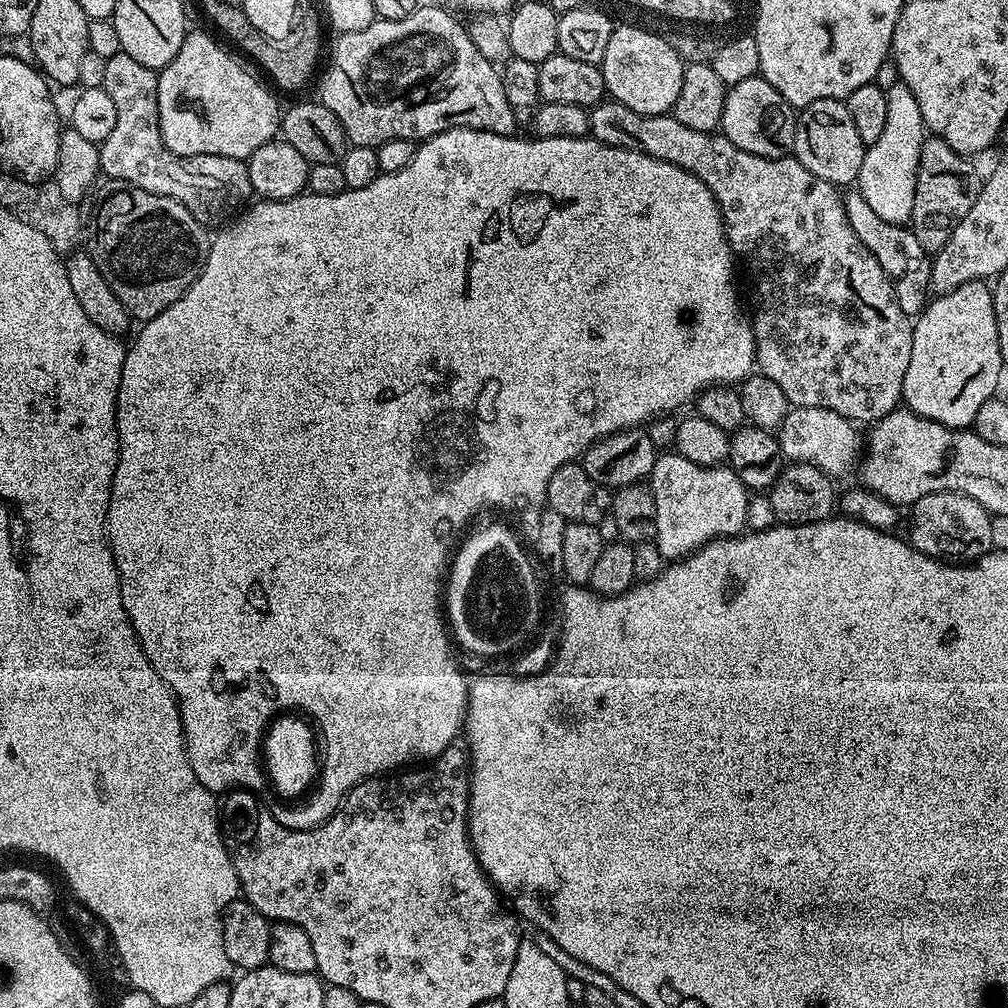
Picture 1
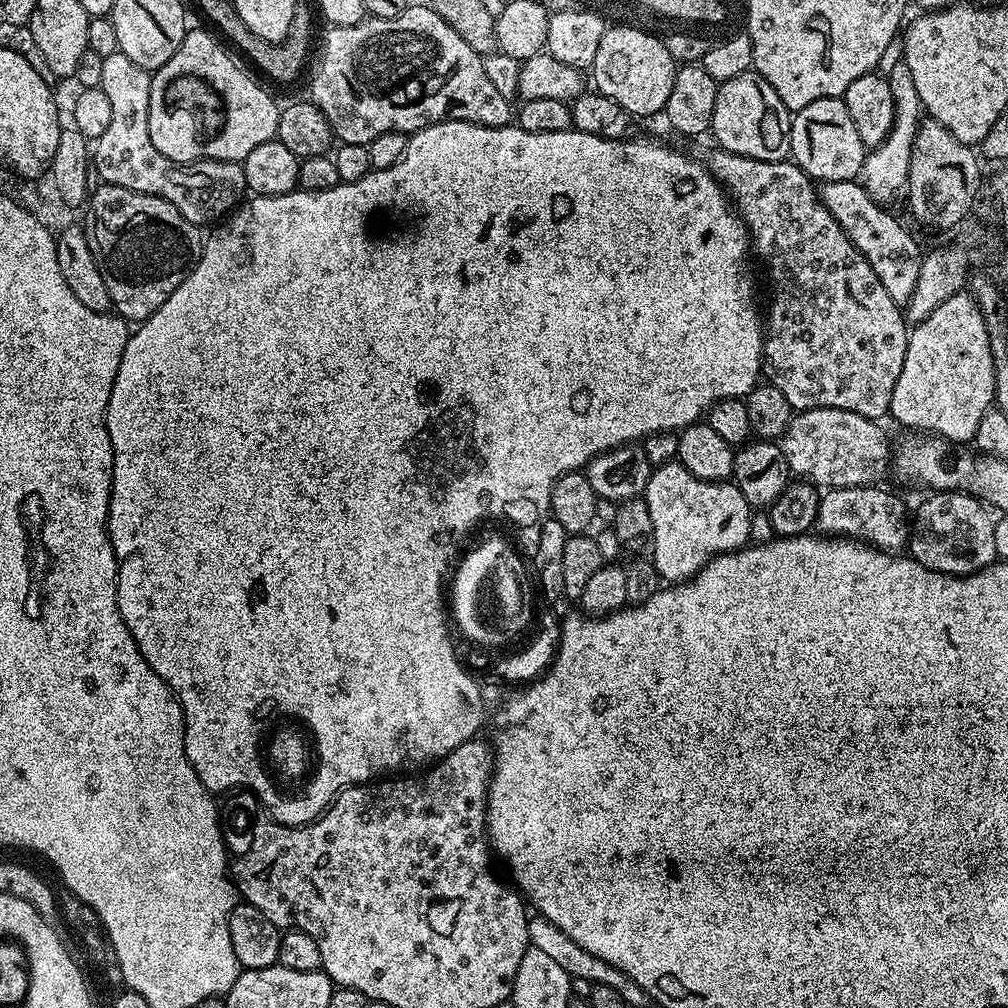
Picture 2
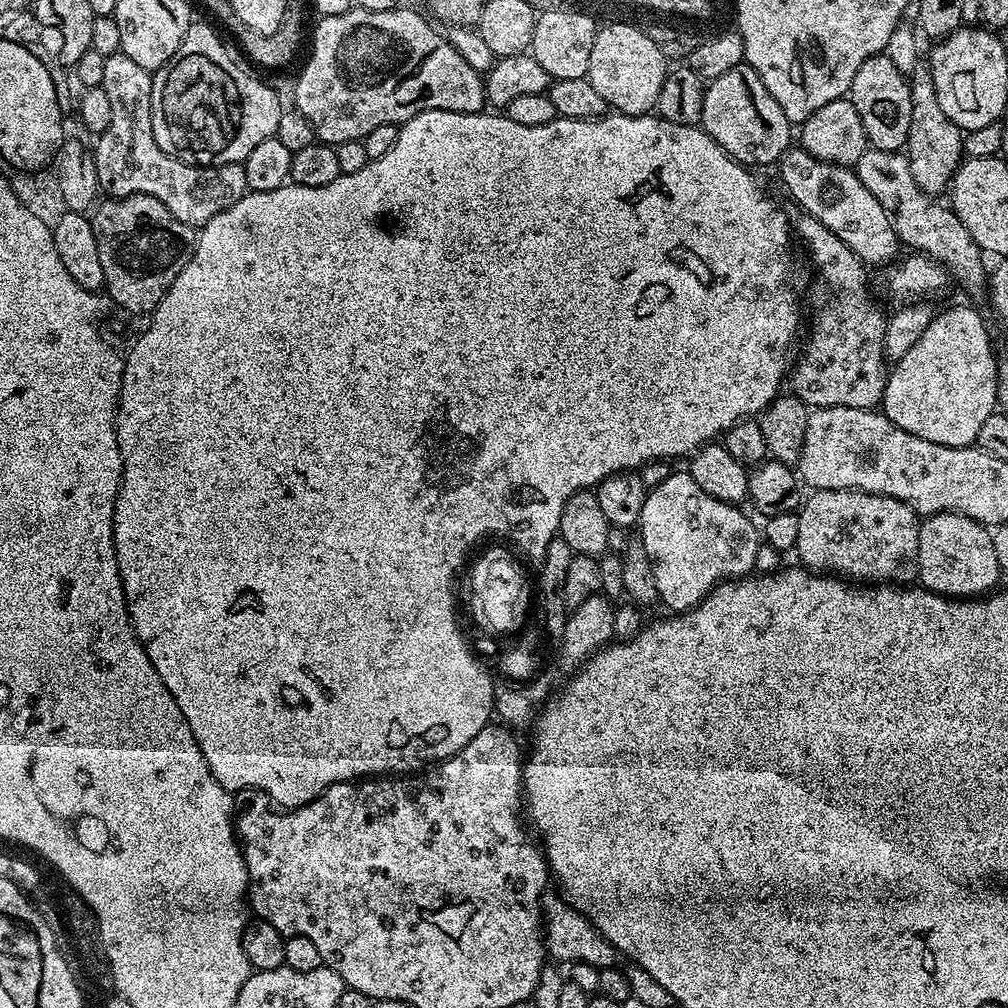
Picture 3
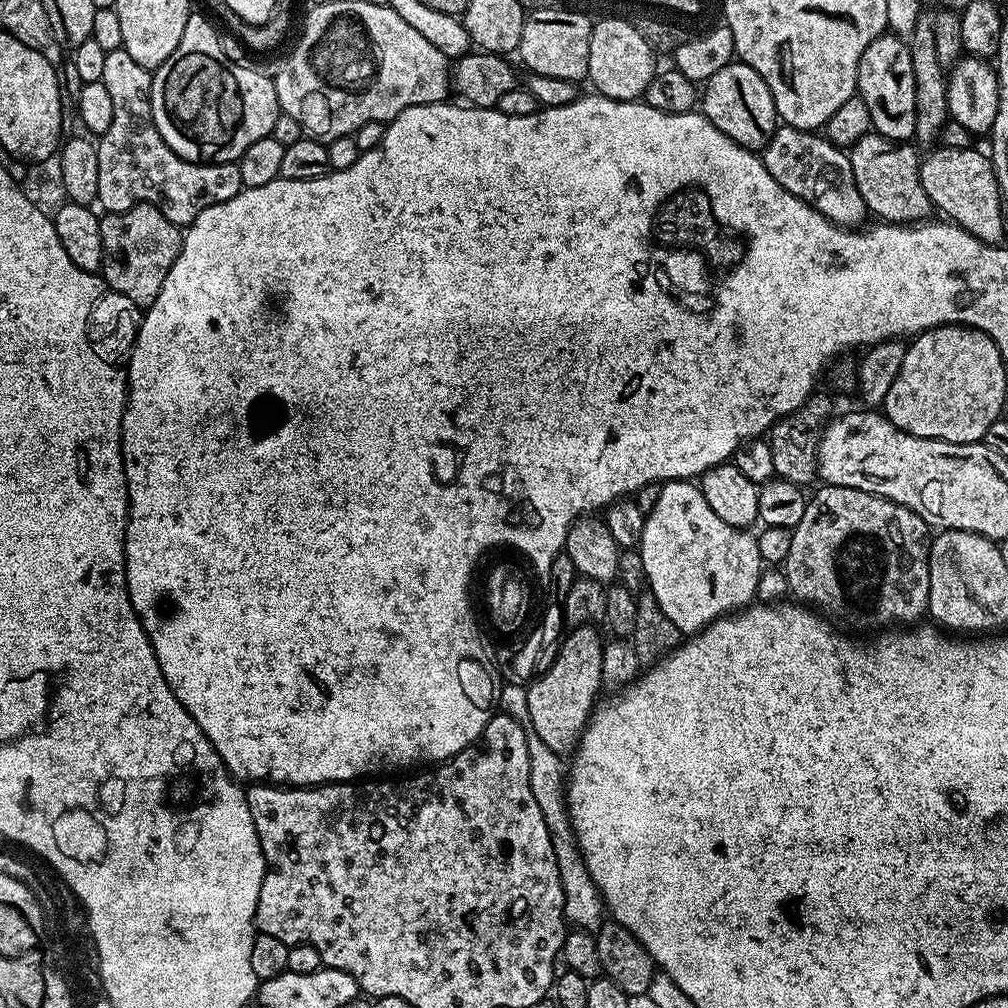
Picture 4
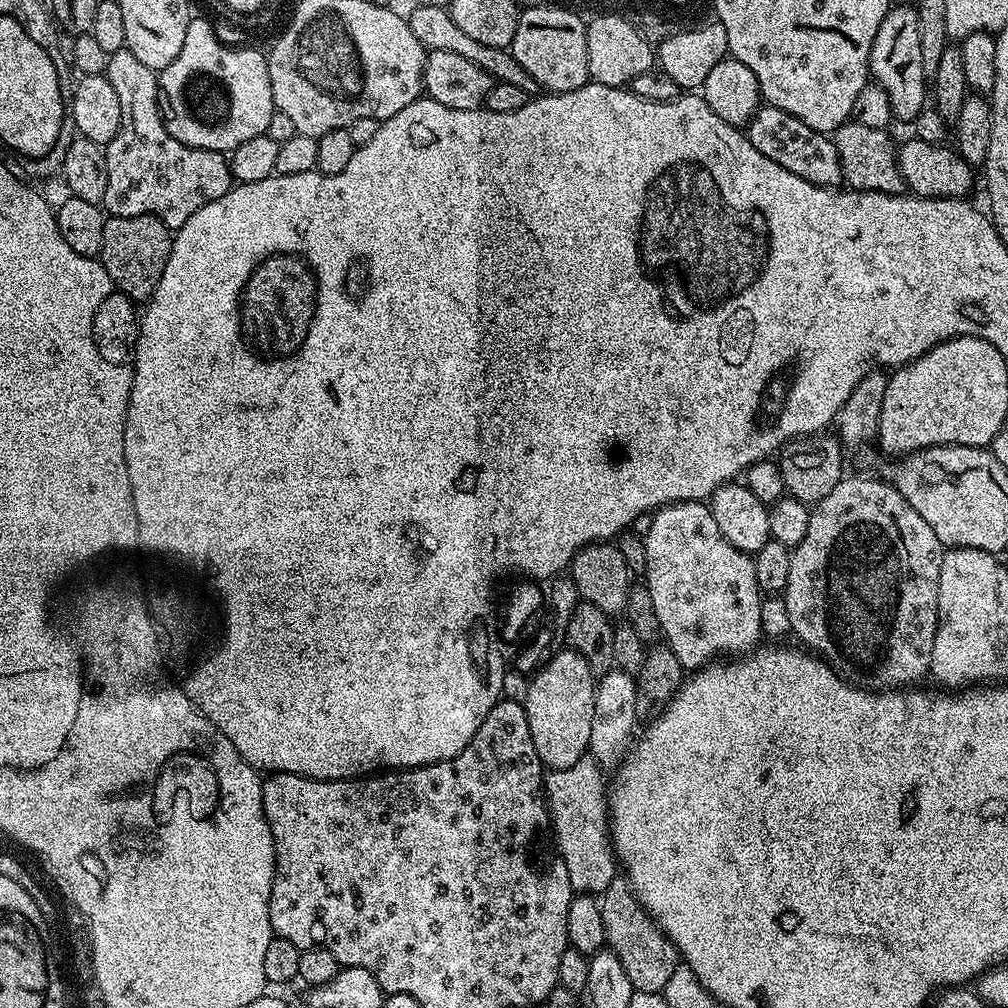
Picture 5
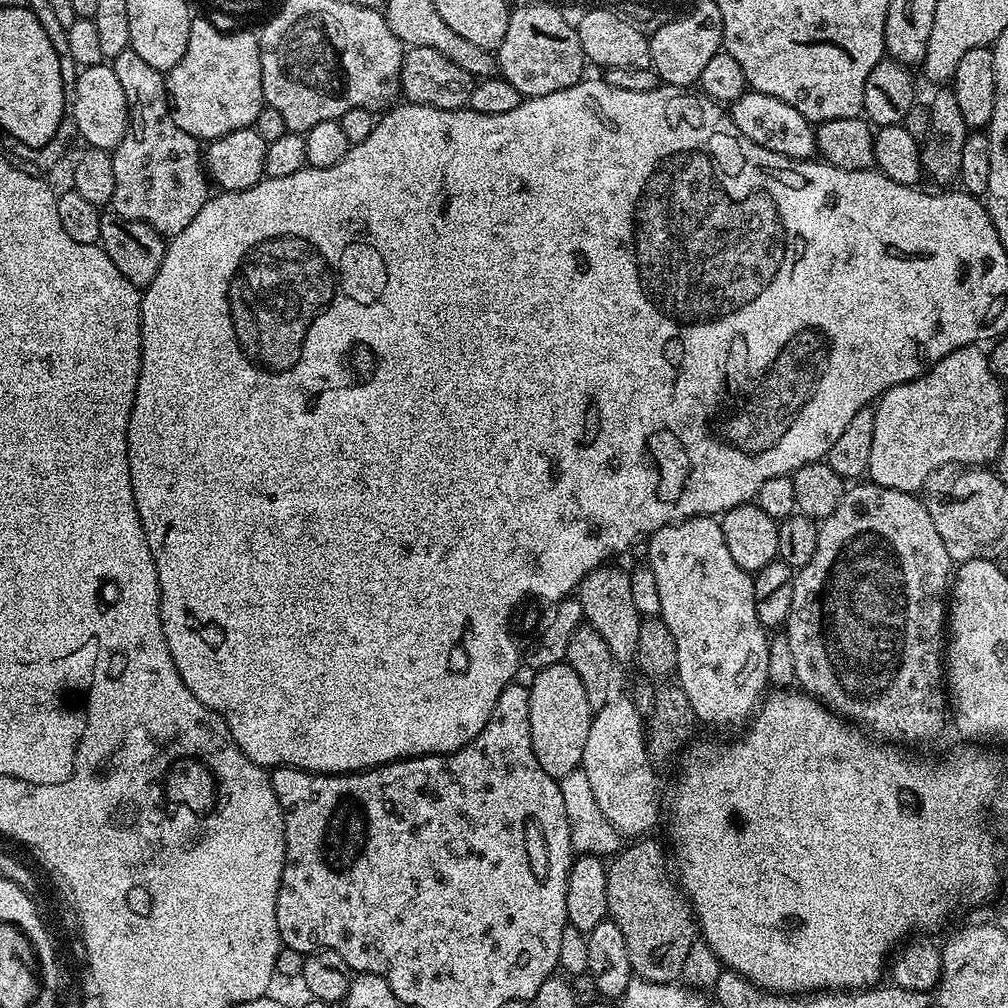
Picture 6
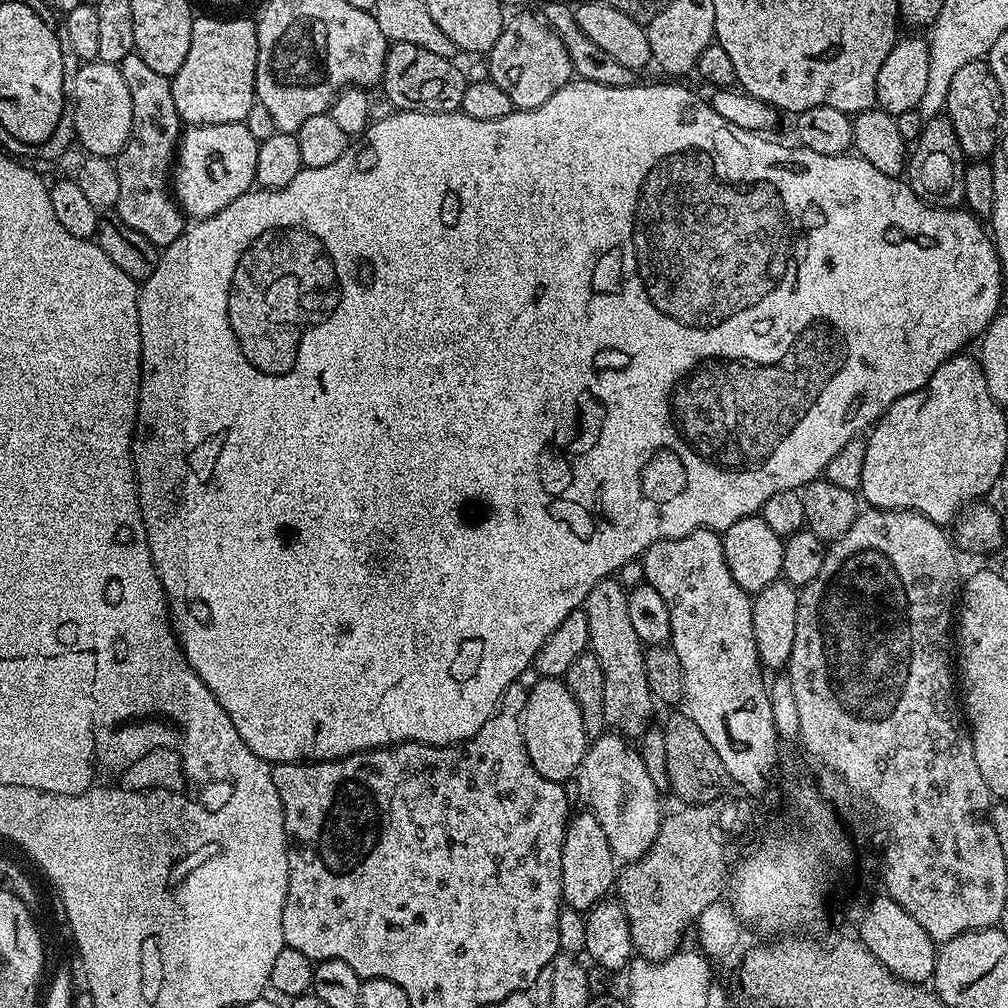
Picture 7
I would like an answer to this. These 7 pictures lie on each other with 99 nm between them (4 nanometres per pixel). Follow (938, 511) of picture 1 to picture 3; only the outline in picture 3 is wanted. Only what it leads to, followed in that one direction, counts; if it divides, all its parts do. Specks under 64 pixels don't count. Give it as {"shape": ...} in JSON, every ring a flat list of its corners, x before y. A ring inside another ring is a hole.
{"shape":[[936,512,921,519,918,566,919,587,949,598,979,598,991,593,1002,579,991,531,974,518,957,512]]}

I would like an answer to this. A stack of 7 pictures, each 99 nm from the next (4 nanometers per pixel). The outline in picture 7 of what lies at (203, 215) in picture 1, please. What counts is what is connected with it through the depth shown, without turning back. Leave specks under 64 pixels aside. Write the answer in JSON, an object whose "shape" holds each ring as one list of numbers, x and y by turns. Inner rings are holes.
{"shape":[[136,51,126,54,126,58,122,58,118,67,122,79,126,81,126,87,130,90,130,103,134,105,134,118,130,138,114,160,118,170,118,202,114,212,122,218,122,222,126,222,126,226,138,230,138,234,143,234,155,248,163,250,169,248,184,233,186,227,186,217,181,212,179,204,176,203,176,197,172,195,170,187,170,173,182,135,182,121,174,106,172,82,169,77,157,74,149,64,142,62,142,58]]}

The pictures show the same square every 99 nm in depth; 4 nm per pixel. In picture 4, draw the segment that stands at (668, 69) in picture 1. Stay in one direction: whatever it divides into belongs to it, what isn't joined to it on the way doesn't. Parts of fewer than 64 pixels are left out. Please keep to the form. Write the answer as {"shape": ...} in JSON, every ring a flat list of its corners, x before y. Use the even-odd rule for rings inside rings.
{"shape":[[600,18,593,23,590,34,590,62,587,83,592,83,597,93,611,100,635,100,643,97,646,86,656,77,657,53,643,34,628,20]]}

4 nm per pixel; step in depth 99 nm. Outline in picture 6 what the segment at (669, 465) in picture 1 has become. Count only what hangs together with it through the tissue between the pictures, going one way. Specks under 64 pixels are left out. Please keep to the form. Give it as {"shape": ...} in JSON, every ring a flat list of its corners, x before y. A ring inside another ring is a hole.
{"shape":[[692,516,688,520,679,520,677,524,667,524,647,537,647,541,649,554,646,563,654,570,662,601,659,618,673,634,677,647,674,676,680,689,686,698,690,698,692,712,701,725,743,729,769,687,770,636,762,622,758,622,754,610,753,573,742,570,742,566,734,562,730,550,726,550,726,538,722,538,722,526,715,516]]}

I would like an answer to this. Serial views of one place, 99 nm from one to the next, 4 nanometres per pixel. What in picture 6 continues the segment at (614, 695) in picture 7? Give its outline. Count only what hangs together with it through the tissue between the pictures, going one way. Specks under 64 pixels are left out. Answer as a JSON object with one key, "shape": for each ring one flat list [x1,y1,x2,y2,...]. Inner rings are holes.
{"shape":[[601,566,590,570,586,578,582,578,578,589,578,598,582,602,584,619,591,628,602,634,603,641,610,648,613,661,631,661,636,655,638,646,638,630,642,618,638,610,634,610,634,602,630,595,630,578,625,569]]}

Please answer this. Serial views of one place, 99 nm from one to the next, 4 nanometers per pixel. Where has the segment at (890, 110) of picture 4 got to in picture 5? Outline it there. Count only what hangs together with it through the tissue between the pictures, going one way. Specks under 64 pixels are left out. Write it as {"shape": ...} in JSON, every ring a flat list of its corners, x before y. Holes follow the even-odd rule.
{"shape":[[904,4,889,7,882,18,882,26,878,26,878,34,874,34,874,46,870,50,868,70,871,79,882,90,886,90,886,98,890,98,893,117,897,121,914,122,918,114,926,106,924,99,929,99,930,84,926,79,922,62,922,30,915,7]]}

